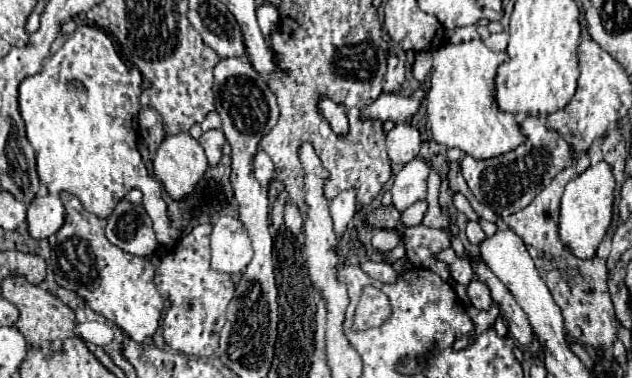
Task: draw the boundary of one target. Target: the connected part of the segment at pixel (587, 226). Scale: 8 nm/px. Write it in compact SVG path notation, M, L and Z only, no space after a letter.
M604 160L594 166L588 166L582 174L578 174L578 178L566 184L566 190L562 194L562 210L560 210L560 236L574 256L592 258L596 254L596 248L612 222L614 188L616 182L612 166Z

